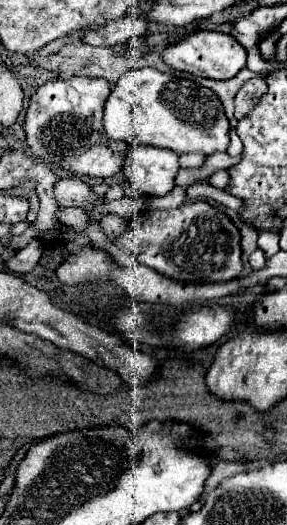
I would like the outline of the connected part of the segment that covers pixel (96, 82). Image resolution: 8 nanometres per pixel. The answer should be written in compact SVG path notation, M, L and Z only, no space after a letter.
M71 77L67 81L55 79L41 85L31 97L25 133L31 153L47 165L61 167L63 171L79 177L109 179L123 169L129 147L121 141L111 141L103 127L103 107L111 93L105 79Z

